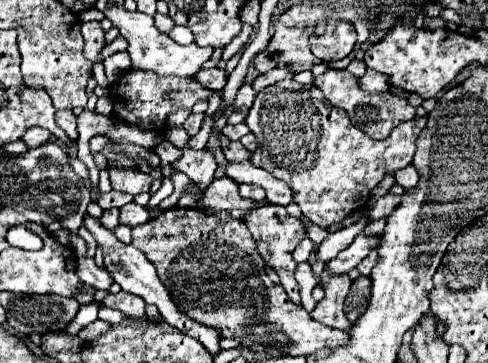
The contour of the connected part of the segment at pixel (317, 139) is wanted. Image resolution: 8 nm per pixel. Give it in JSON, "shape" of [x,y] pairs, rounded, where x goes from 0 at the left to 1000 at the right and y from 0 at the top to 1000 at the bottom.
{"shape":[[[594,218],[533,251],[500,328],[529,388],[529,410],[512,433],[516,449],[590,504],[602,532],[602,559],[619,576],[623,598],[656,625],[672,625],[746,576],[758,526],[791,477],[836,460],[873,333],[873,317],[848,322],[811,350],[795,383],[770,388],[725,350],[709,306],[668,278],[635,273],[635,245]]]}

